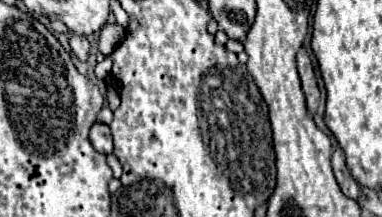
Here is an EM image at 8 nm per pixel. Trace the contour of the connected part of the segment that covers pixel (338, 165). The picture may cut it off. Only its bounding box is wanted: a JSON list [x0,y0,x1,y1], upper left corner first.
[332,149,358,199]

